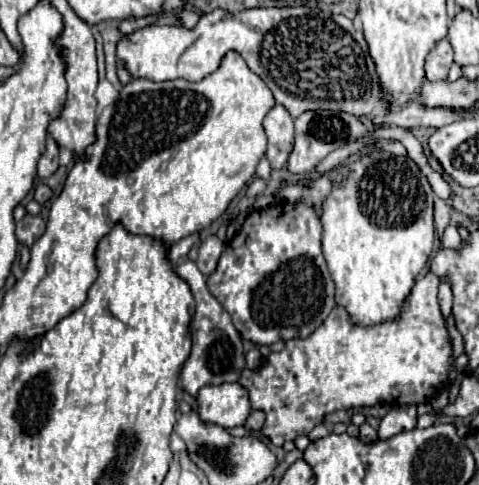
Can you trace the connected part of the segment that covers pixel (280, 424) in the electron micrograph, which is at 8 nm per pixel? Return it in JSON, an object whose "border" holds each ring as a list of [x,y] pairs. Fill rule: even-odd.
{"border":[[[432,272],[418,278],[410,298],[406,300],[400,316],[376,326],[352,326],[348,312],[342,306],[336,306],[332,314],[308,336],[294,338],[286,342],[282,352],[272,352],[268,356],[268,366],[262,370],[244,370],[240,384],[248,388],[250,402],[254,410],[266,412],[266,422],[262,434],[268,436],[276,446],[282,446],[286,440],[296,440],[302,434],[308,434],[316,424],[324,420],[324,414],[332,414],[338,408],[362,408],[376,404],[422,404],[432,400],[448,380],[448,374],[454,366],[452,342],[446,332],[446,322],[438,304],[438,282],[440,278]]]}

